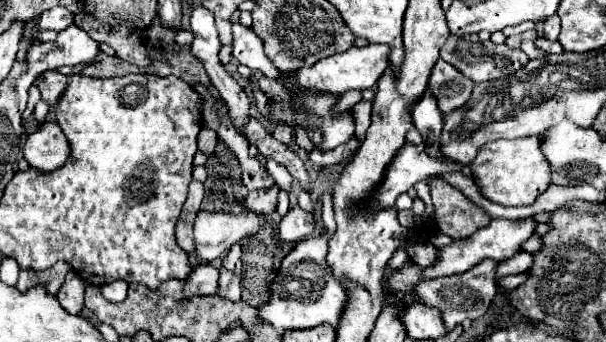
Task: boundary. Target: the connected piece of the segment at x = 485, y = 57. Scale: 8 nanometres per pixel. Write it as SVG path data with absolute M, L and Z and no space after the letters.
M477 34L451 36L441 48L441 58L445 62L453 64L461 74L465 74L475 84L487 82L487 80L497 80L497 78L509 78L529 62L529 58L523 50L513 50L507 44L493 44L491 40L483 42L483 40L479 40Z

